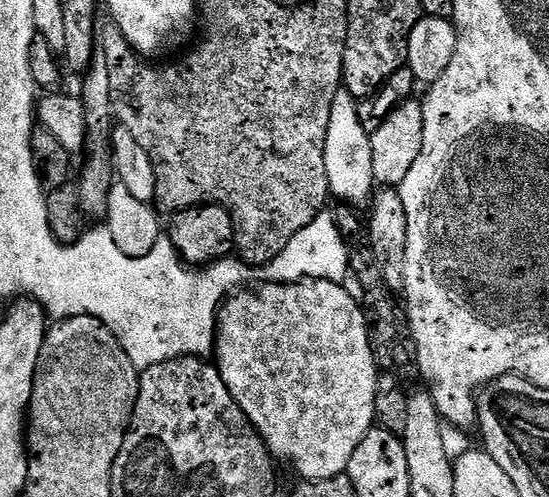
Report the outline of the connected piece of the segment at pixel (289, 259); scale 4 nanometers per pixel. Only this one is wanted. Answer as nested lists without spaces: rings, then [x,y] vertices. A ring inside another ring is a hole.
[[[332,210],[320,211],[307,225],[307,229],[299,229],[295,237],[291,237],[291,245],[279,253],[264,268],[264,282],[267,283],[300,283],[303,279],[326,279],[332,283],[343,284],[350,278],[347,242],[337,227],[337,220]]]

